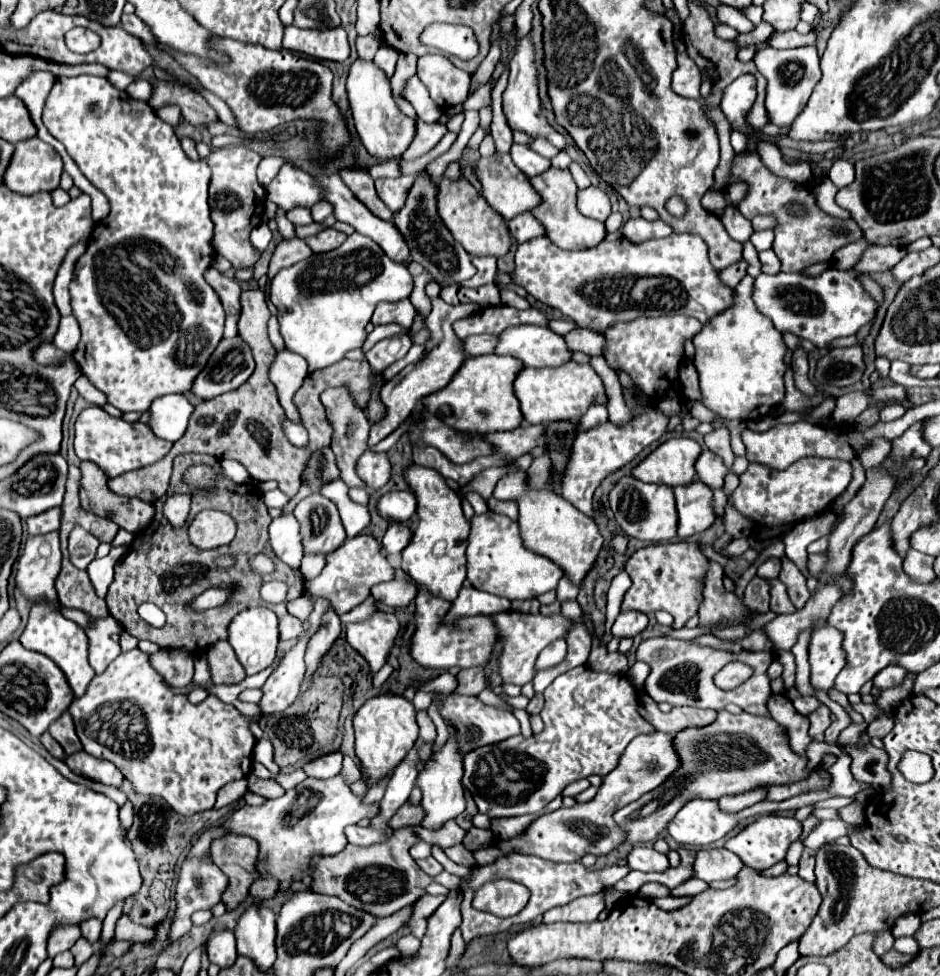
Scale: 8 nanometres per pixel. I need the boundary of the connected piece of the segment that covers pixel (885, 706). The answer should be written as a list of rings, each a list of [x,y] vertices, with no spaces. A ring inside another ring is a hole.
[[[908,672],[901,685],[883,691],[875,703],[885,713],[891,713],[901,701],[911,695],[916,676],[917,674]]]

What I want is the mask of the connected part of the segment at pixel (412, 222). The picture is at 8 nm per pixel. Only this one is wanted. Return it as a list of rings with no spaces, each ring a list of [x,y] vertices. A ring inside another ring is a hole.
[[[417,177],[415,185],[409,191],[405,207],[393,217],[395,227],[403,231],[403,237],[411,249],[411,259],[427,265],[427,271],[433,275],[433,279],[443,287],[443,279],[447,285],[447,279],[457,279],[457,285],[471,279],[475,275],[475,265],[471,263],[469,253],[451,237],[451,233],[445,229],[443,221],[439,221],[437,209],[435,209],[435,185],[427,177]]]

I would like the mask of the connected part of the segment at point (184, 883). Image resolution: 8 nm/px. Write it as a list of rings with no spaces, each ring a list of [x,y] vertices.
[[[197,857],[197,859],[185,859],[179,871],[179,883],[177,883],[177,891],[175,891],[175,901],[177,901],[177,913],[175,913],[175,923],[171,927],[171,935],[169,939],[175,941],[179,937],[183,937],[189,929],[191,929],[191,915],[199,909],[211,909],[213,905],[217,905],[223,897],[223,893],[229,887],[229,879],[227,875],[223,875],[223,871],[213,863],[211,857]]]

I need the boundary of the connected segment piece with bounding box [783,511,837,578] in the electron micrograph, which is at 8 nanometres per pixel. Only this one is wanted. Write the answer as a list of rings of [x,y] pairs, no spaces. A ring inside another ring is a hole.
[[[833,511],[819,513],[817,517],[794,525],[784,537],[786,556],[797,565],[806,578],[812,576],[806,567],[808,553],[805,550],[810,543],[827,535],[836,519],[837,515]]]

